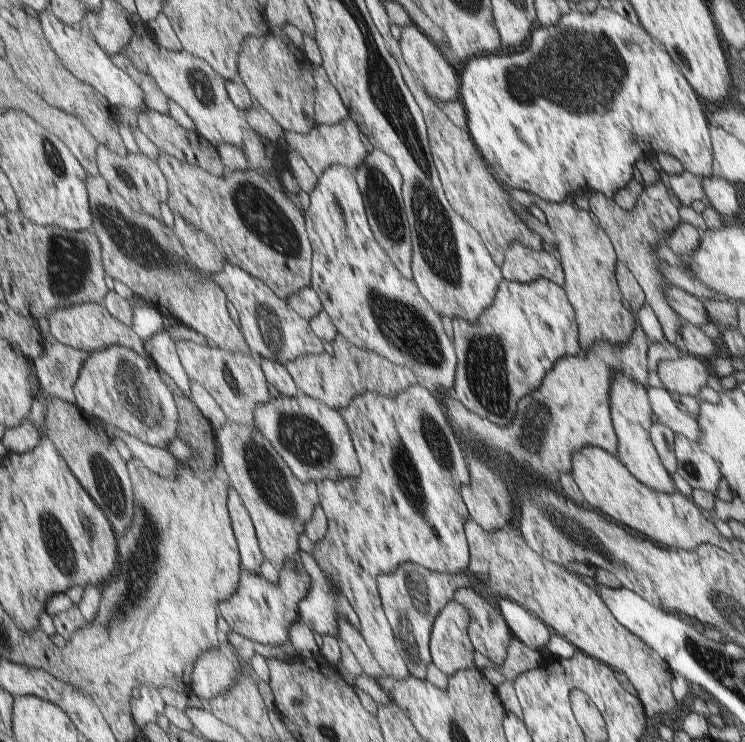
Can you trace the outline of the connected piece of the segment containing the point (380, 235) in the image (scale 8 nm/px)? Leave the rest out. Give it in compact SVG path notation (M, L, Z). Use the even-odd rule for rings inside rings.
M373 149L370 154L367 154L355 175L364 198L366 216L374 238L380 244L380 248L388 254L388 258L393 260L394 266L397 266L406 278L413 279L410 238L406 238L405 215L402 207L402 178L394 159L381 150Z

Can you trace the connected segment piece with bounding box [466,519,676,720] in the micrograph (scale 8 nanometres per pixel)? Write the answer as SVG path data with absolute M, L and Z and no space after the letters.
M470 519L466 525L466 538L469 538L469 546L471 548L470 576L479 576L490 578L490 586L482 586L477 591L486 592L494 597L500 596L509 598L523 606L530 614L534 614L552 632L557 633L565 640L570 642L578 651L590 655L590 658L598 659L600 662L613 666L614 670L619 670L626 675L626 678L633 684L638 696L645 703L646 714L654 720L654 714L658 712L668 712L676 706L676 700L672 696L670 690L670 668L669 663L641 638L638 638L633 631L626 630L617 618L614 618L613 611L609 609L609 605L601 597L600 592L596 592L592 586L586 586L586 582L578 576L578 574L564 568L564 565L546 560L539 555L532 547L526 546L525 538L522 538L521 530L515 525L502 527L495 532L486 531L474 519Z

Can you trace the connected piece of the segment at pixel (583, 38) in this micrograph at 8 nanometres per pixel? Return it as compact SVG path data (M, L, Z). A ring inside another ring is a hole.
M600 7L597 10L597 14L589 19L586 19L581 15L581 11L570 11L564 17L561 17L561 20L557 22L554 26L542 27L536 25L532 29L532 34L530 35L530 46L522 52L512 52L512 54L485 54L480 55L474 58L471 58L466 64L464 68L461 68L458 71L458 78L460 84L460 99L462 104L464 104L464 112L466 112L466 116L468 116L468 131L472 136L472 140L474 140L474 144L476 144L476 148L480 154L482 154L482 158L484 158L484 162L487 162L495 175L495 178L500 181L504 186L508 189L518 189L526 192L530 192L531 194L535 194L542 200L546 200L546 202L554 202L560 203L564 198L558 198L558 180L564 184L564 182L572 182L572 188L576 190L576 188L588 188L588 192L600 192L600 194L604 194L604 196L608 196L611 198L614 196L614 192L616 190L620 190L621 188L626 188L628 186L628 182L632 180L632 172L634 172L634 164L639 164L641 160L649 161L652 156L656 156L658 152L662 152L662 154L668 154L668 156L674 156L676 160L680 161L682 167L686 172L691 172L696 176L700 176L703 178L714 178L714 161L712 160L712 146L710 146L710 136L708 136L708 122L706 122L706 118L704 118L704 112L702 112L702 106L700 106L700 102L698 102L698 98L696 98L696 94L694 94L694 89L692 84L688 81L688 79L681 73L681 69L677 66L677 63L674 61L674 57L669 54L669 51L666 50L666 47L657 39L653 37L638 22L630 22L630 18L626 18L626 14L618 14L618 10L606 9ZM646 152L654 152L654 154L650 154L650 158L640 158L640 156L646 156Z

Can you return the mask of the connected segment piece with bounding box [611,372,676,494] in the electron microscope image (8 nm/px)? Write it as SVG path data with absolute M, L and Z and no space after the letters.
M618 372L614 377L613 396L611 397L611 411L613 412L613 424L616 436L619 439L619 449L616 455L629 470L656 491L664 491L672 494L676 491L671 474L666 476L666 468L658 458L658 452L650 440L650 426L652 426L652 403L648 402L648 394L642 384L634 382L629 375Z

